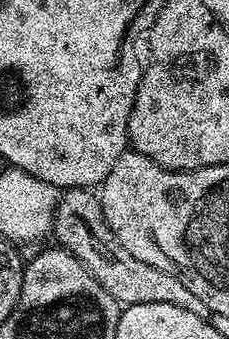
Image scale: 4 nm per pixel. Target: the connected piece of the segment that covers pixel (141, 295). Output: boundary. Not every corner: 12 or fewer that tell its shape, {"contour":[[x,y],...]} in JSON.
{"contour":[[70,188],[54,210],[55,243],[123,307],[208,304],[136,260],[104,220],[93,189]]}

